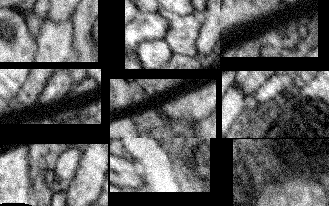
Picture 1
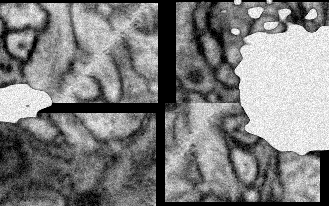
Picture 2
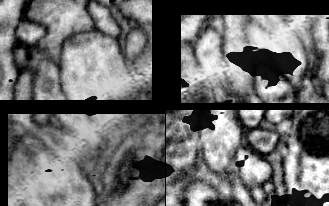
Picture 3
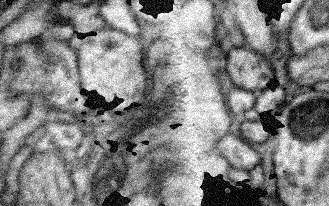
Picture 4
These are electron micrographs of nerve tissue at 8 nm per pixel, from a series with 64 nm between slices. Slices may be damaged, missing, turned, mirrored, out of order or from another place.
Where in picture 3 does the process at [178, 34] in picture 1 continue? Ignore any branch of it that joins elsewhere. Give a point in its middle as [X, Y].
[135, 43]

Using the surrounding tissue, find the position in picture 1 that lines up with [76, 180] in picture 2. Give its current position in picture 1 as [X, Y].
[246, 152]

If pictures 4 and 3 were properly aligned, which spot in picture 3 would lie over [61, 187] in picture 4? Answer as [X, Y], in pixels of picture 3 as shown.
[75, 184]

